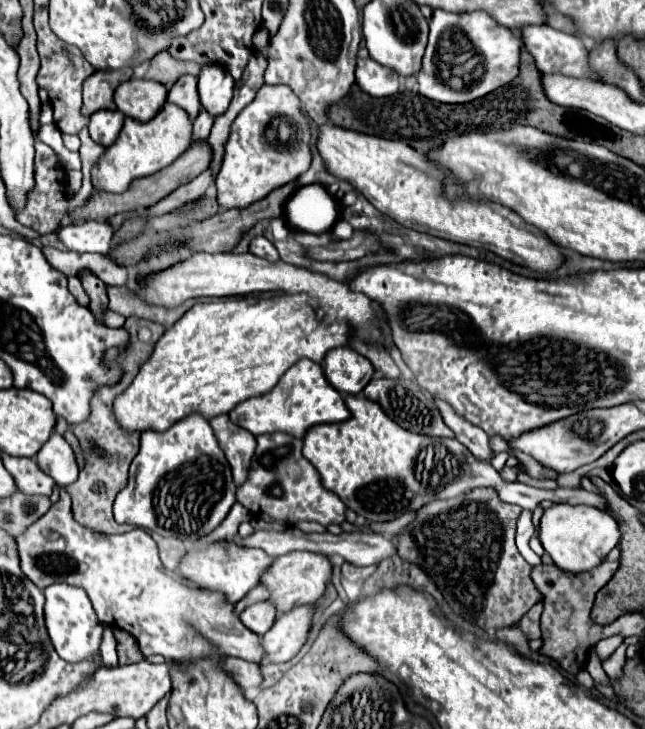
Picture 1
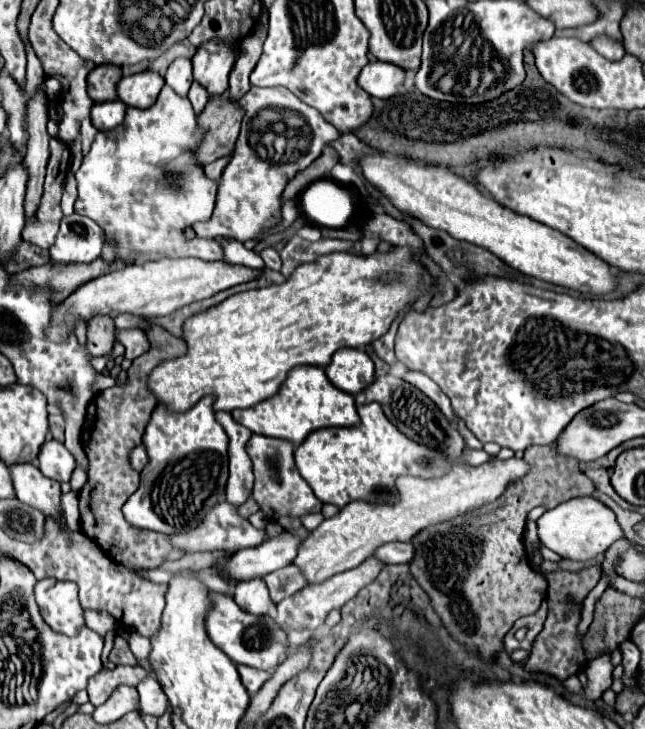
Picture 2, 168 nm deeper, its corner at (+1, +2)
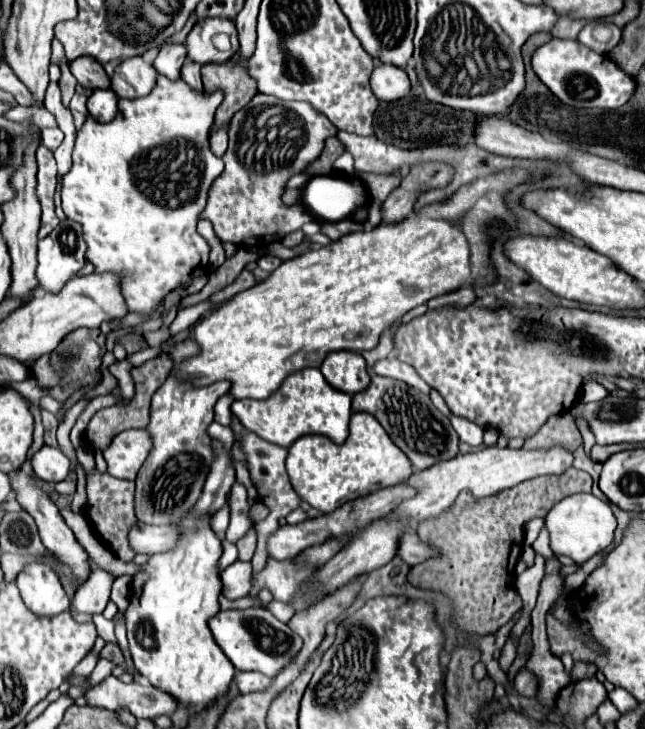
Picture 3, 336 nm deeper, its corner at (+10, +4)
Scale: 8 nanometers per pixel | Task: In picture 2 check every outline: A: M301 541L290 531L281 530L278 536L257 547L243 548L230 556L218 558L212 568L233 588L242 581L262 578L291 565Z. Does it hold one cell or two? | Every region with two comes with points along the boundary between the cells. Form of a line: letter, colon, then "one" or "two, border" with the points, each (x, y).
A: one

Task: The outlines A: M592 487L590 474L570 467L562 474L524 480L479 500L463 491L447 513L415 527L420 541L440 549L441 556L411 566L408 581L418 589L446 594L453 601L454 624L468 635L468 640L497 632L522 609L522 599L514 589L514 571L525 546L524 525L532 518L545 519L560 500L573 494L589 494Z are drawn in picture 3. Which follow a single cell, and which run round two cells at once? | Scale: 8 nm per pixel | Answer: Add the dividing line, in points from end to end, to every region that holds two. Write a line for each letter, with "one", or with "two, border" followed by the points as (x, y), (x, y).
A: one

